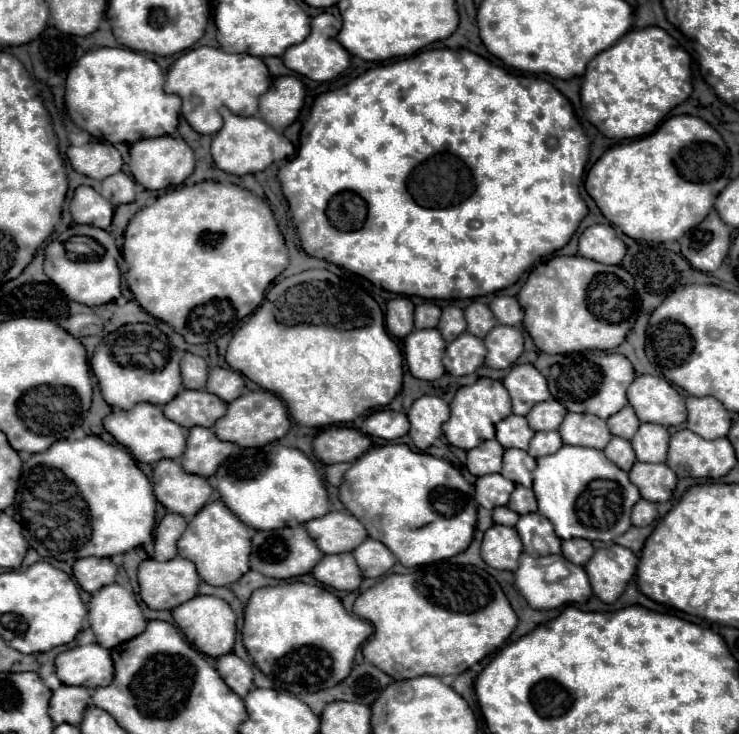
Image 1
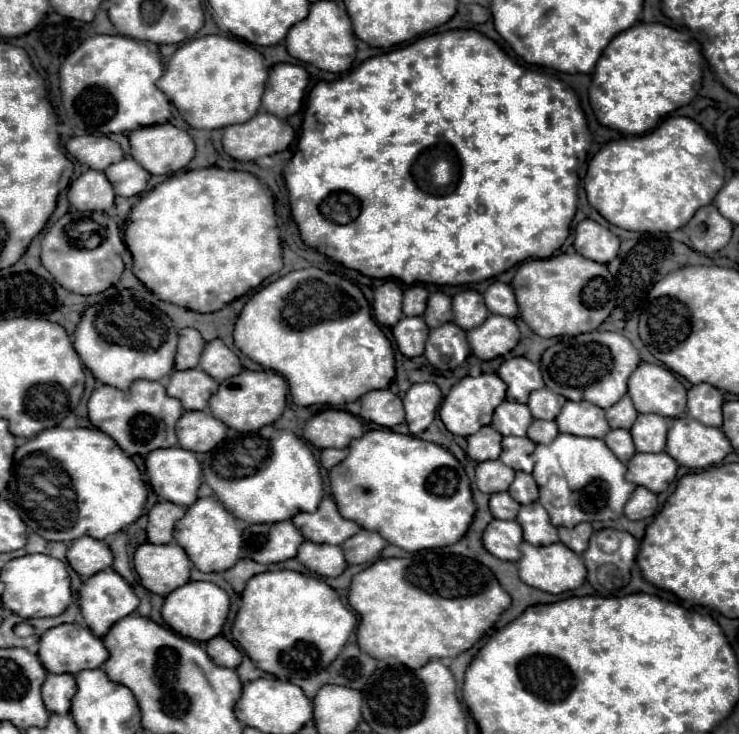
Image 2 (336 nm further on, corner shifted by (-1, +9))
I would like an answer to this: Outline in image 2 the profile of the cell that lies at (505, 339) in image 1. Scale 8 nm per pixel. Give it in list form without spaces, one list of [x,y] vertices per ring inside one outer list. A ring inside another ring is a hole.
[[[490,315],[480,327],[466,333],[466,341],[478,359],[490,361],[510,353],[520,339],[516,323],[508,317]]]

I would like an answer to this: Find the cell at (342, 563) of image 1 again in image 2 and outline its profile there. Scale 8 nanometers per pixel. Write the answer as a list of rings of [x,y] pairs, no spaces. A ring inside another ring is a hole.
[[[304,541],[296,559],[308,567],[308,571],[322,577],[338,577],[346,569],[344,553],[338,545],[316,545],[312,541]]]

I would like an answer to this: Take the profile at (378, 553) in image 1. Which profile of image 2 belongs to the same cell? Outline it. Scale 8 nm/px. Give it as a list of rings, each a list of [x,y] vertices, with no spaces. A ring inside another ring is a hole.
[[[362,529],[354,537],[342,543],[346,563],[350,565],[360,565],[360,563],[372,563],[378,559],[380,551],[384,549],[386,541],[376,533],[376,531],[366,531]]]

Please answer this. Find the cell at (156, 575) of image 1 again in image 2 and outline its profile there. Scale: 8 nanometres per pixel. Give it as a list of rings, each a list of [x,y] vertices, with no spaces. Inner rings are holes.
[[[142,543],[134,553],[134,569],[142,585],[162,597],[190,581],[190,567],[192,563],[178,543]]]

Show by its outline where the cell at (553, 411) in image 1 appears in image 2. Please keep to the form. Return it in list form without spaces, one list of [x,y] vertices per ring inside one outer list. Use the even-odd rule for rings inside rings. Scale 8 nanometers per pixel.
[[[546,387],[538,389],[528,399],[528,407],[530,407],[534,419],[556,419],[556,415],[560,413],[564,403],[566,403],[564,397],[560,397],[558,393],[552,393]]]

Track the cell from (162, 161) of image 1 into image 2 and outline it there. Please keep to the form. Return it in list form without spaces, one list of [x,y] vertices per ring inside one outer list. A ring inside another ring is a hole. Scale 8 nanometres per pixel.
[[[170,123],[132,131],[130,147],[132,157],[152,175],[176,173],[194,157],[192,137]]]

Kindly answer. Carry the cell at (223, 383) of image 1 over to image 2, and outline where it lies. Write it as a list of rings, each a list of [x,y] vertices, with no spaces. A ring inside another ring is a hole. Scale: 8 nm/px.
[[[214,339],[204,347],[204,353],[200,357],[200,369],[216,381],[224,381],[240,373],[242,365],[238,355],[232,349],[228,349],[222,339]]]

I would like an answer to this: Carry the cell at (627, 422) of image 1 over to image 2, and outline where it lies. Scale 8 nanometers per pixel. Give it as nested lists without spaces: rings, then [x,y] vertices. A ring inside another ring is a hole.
[[[624,395],[616,405],[606,409],[606,417],[612,429],[630,429],[638,417],[638,411],[632,405],[632,399],[628,395]]]

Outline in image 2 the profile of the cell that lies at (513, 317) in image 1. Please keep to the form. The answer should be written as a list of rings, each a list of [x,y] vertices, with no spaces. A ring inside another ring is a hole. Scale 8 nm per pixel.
[[[494,281],[486,293],[484,293],[484,303],[488,305],[490,313],[496,315],[504,315],[504,317],[518,317],[518,305],[516,305],[516,297],[512,293],[512,287],[500,281]]]

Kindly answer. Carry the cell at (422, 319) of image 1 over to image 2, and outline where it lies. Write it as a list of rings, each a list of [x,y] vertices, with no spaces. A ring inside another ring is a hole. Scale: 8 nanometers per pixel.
[[[422,285],[408,287],[404,291],[402,313],[404,315],[422,315],[424,309],[426,309],[426,299],[428,299],[428,291]]]

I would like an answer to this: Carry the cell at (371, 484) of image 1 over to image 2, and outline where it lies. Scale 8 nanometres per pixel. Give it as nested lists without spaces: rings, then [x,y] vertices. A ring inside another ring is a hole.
[[[372,429],[352,441],[352,445],[348,445],[348,457],[330,469],[330,489],[342,517],[380,533],[390,545],[404,551],[452,545],[466,533],[474,517],[470,481],[460,461],[436,443],[422,441],[414,435],[400,435],[390,429]]]

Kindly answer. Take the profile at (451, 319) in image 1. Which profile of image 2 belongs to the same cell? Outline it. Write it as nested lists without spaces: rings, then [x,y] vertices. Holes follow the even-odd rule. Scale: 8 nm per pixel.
[[[432,293],[428,297],[428,307],[424,311],[424,321],[428,327],[440,327],[452,321],[452,305],[450,297],[444,293]]]

